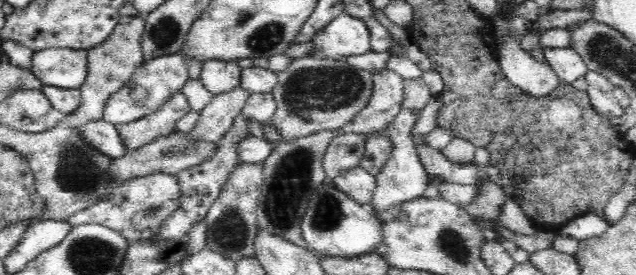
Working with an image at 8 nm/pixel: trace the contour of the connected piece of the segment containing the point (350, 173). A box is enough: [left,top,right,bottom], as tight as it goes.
[330,166,377,206]

